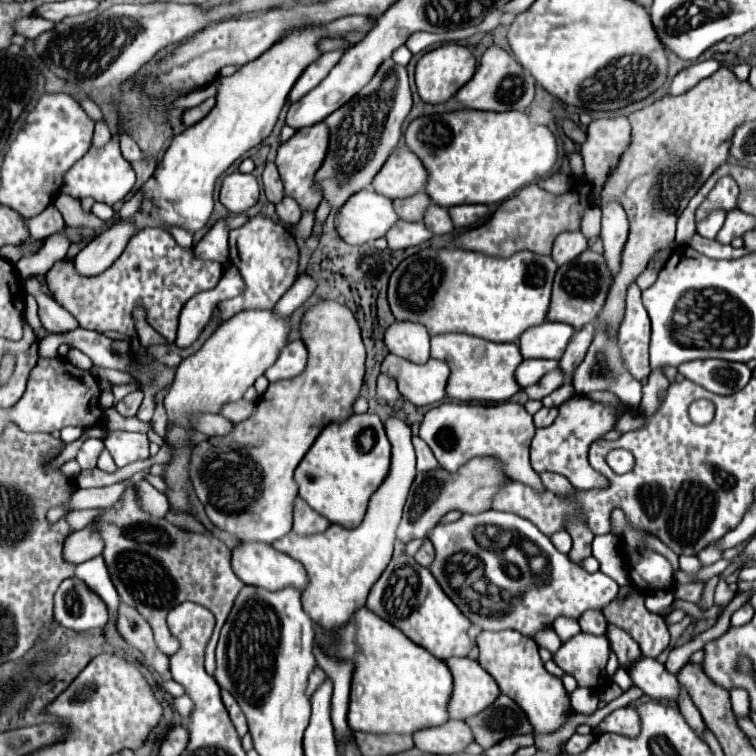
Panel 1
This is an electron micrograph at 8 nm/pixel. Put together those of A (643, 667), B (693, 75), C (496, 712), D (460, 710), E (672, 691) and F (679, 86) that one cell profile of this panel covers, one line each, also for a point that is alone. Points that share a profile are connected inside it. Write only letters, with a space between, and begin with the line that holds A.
A E
B F
C
D

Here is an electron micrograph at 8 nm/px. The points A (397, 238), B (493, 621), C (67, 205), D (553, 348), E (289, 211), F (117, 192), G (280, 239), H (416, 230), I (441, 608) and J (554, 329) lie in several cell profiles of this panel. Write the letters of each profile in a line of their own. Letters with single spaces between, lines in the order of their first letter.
A H
B
C
D J
E
F
G
I

